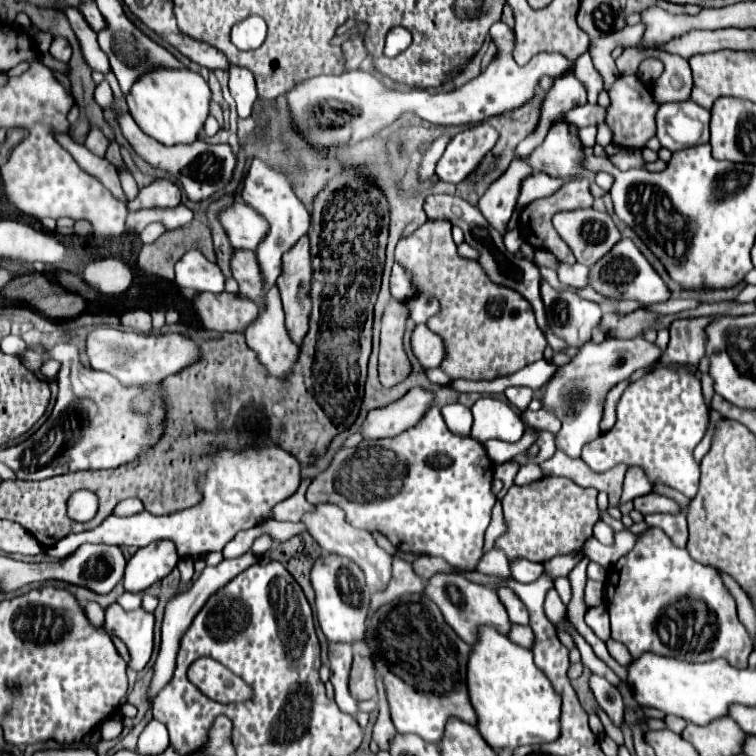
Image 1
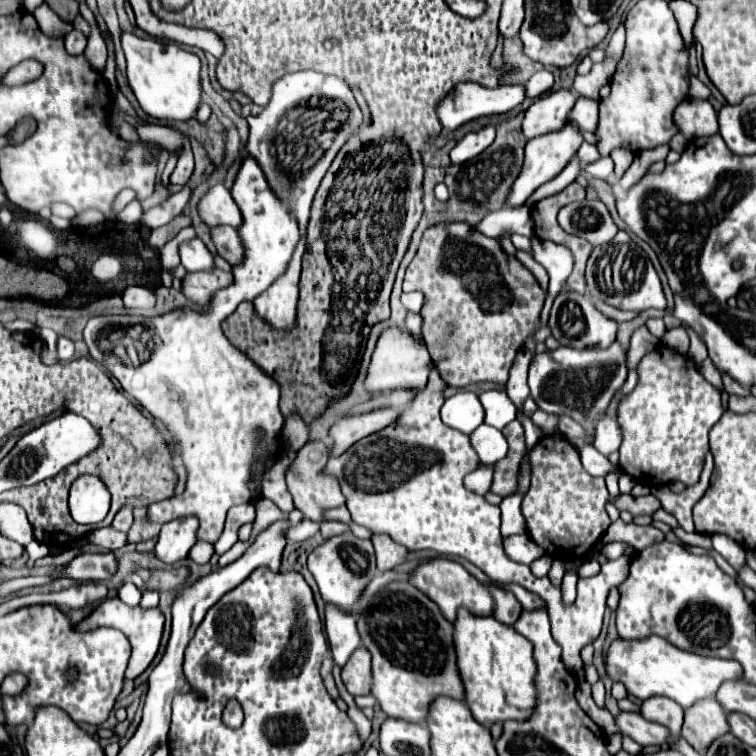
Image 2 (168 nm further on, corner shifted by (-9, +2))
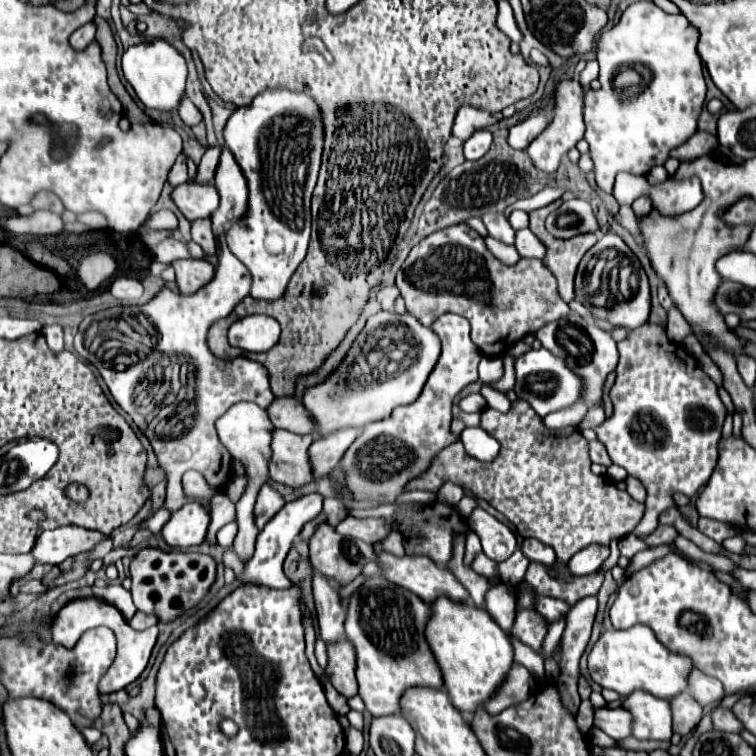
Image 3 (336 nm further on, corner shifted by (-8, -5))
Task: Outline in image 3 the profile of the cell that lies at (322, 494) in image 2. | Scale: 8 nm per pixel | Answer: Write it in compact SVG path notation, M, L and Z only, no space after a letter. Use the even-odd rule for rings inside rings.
M274 428L272 430L272 442L270 442L270 478L276 482L300 486L310 480L314 480L314 474L310 470L308 462L308 448L312 444L314 436L306 434L294 434L288 430Z

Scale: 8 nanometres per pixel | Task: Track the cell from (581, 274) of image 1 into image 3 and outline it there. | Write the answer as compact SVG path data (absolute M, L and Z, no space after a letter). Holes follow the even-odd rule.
M528 228L516 230L514 246L516 246L518 254L524 256L524 258L544 258L544 254L546 254L542 242Z

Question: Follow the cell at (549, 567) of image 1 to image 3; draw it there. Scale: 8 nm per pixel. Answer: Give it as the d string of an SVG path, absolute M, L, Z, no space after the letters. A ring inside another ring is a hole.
M516 550L508 560L504 560L504 562L498 564L498 570L500 570L504 582L516 586L524 578L528 564L530 564L530 560L520 550Z

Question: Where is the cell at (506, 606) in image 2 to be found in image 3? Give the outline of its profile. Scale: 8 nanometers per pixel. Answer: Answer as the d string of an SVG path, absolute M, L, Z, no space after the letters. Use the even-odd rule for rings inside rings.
M478 552L476 558L474 558L472 564L470 564L472 570L476 570L478 574L486 574L486 576L490 576L490 578L496 578L496 576L498 576L498 568L496 568L496 566L498 566L498 564L494 564L494 560L486 558L484 552Z

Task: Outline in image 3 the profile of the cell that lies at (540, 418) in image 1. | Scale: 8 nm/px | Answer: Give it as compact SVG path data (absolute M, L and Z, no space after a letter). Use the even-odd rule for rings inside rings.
M598 440L590 442L590 458L592 458L592 462L604 464L604 466L610 466L610 464L612 464L612 460L610 460L606 448L604 448L602 442L598 442Z

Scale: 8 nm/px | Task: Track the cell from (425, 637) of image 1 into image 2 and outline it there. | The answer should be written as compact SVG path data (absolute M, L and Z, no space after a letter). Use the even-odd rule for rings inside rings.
M409 581L389 583L375 597L371 609L359 619L359 633L363 645L373 655L373 689L371 693L377 697L381 709L395 719L403 719L409 723L425 723L429 715L431 703L445 695L457 701L465 699L465 687L459 675L457 659L455 659L455 643L453 643L453 625L443 617L439 607Z

